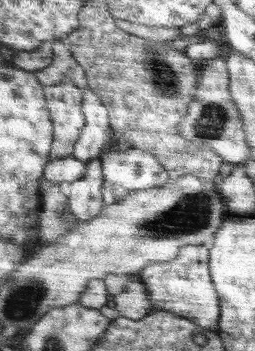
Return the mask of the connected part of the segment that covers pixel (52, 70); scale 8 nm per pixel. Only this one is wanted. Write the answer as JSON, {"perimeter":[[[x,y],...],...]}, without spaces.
{"perimeter":[[[59,39],[53,44],[55,58],[53,65],[43,71],[37,71],[40,81],[46,86],[55,86],[66,80],[74,80],[74,83],[85,90],[90,89],[88,73],[84,67],[79,65],[79,61],[74,56],[71,48],[65,41]]]}

